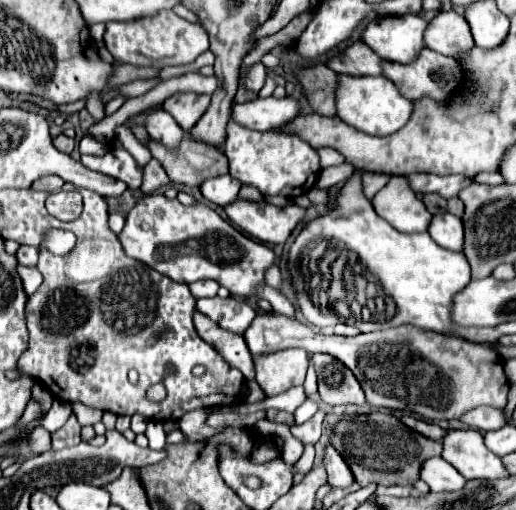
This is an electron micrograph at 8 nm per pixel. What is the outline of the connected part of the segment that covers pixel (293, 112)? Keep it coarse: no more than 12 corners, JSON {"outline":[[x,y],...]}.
{"outline":[[252,99],[234,103],[230,117],[242,127],[268,131],[292,121],[298,103]]}

